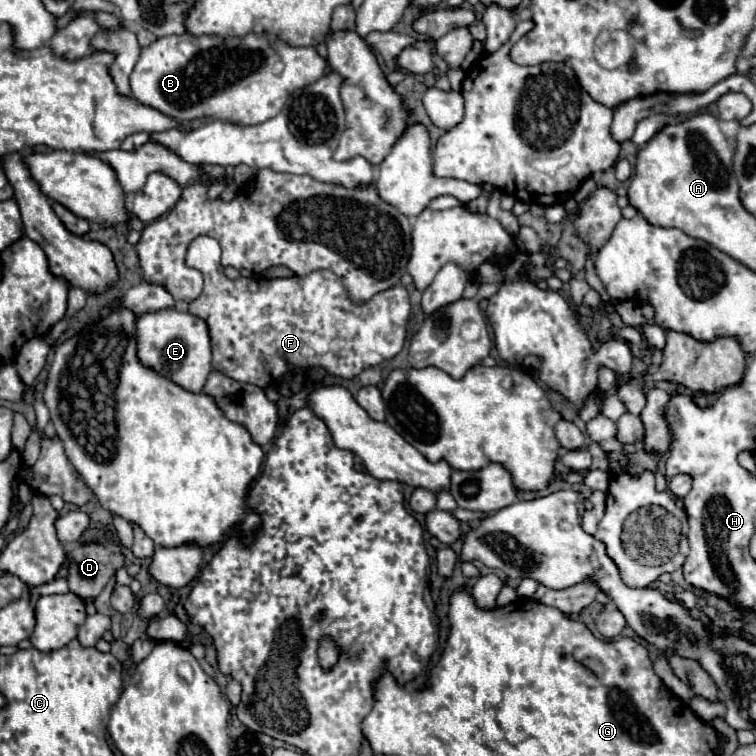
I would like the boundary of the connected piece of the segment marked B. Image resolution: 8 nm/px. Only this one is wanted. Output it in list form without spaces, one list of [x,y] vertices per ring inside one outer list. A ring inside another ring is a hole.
[[[184,33],[142,47],[130,87],[134,99],[180,121],[212,117],[256,125],[274,117],[292,91],[314,85],[326,67],[328,63],[316,45],[292,47],[272,33],[244,37]]]

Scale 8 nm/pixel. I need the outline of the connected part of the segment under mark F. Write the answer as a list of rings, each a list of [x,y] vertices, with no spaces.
[[[200,237],[200,239],[194,239],[188,247],[188,253],[186,253],[186,265],[188,267],[194,267],[198,269],[202,275],[204,275],[204,289],[200,293],[200,297],[196,301],[190,303],[188,311],[192,315],[198,315],[200,319],[206,321],[208,329],[210,329],[210,339],[212,339],[212,367],[236,381],[246,381],[246,383],[254,383],[258,387],[270,387],[278,381],[282,381],[284,377],[288,377],[290,373],[299,370],[308,369],[308,367],[324,367],[332,377],[342,377],[342,379],[354,379],[358,377],[366,367],[372,367],[372,365],[378,365],[382,363],[384,359],[388,359],[390,355],[396,355],[400,353],[400,349],[404,347],[404,339],[406,339],[406,325],[408,325],[408,317],[410,317],[410,299],[408,299],[408,291],[404,287],[392,287],[388,291],[382,291],[378,295],[374,295],[368,303],[364,303],[364,307],[360,305],[354,305],[348,295],[346,295],[346,289],[342,285],[342,281],[332,273],[332,271],[314,271],[310,275],[304,275],[304,277],[288,277],[288,279],[246,279],[246,277],[238,277],[234,281],[230,281],[224,271],[222,271],[222,265],[220,265],[220,245],[216,239],[212,237]]]

